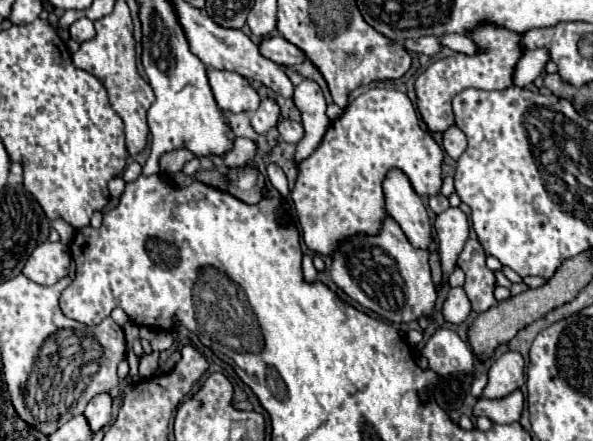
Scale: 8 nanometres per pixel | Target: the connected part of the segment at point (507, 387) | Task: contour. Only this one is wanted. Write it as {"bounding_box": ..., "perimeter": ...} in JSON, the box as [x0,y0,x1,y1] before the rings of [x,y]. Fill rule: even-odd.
{"bounding_box":[482,351,526,399],"perimeter":[[[506,351],[488,369],[488,385],[482,393],[486,399],[500,399],[526,383],[526,361],[516,351]]]}

